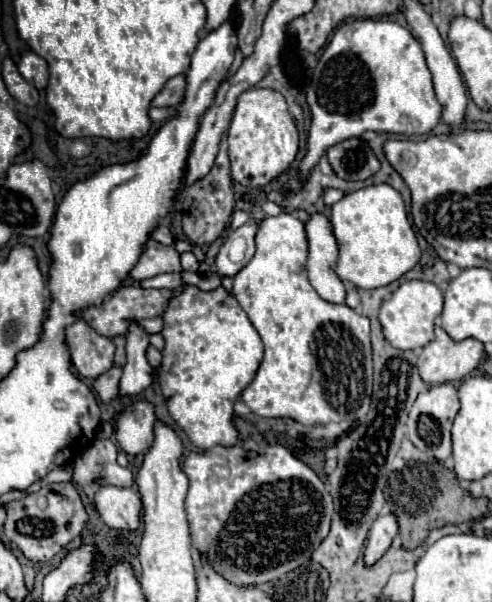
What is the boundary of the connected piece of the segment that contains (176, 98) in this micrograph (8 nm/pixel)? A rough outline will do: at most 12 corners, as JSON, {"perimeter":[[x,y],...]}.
{"perimeter":[[170,78],[154,96],[152,106],[174,106],[182,100],[186,80]]}

